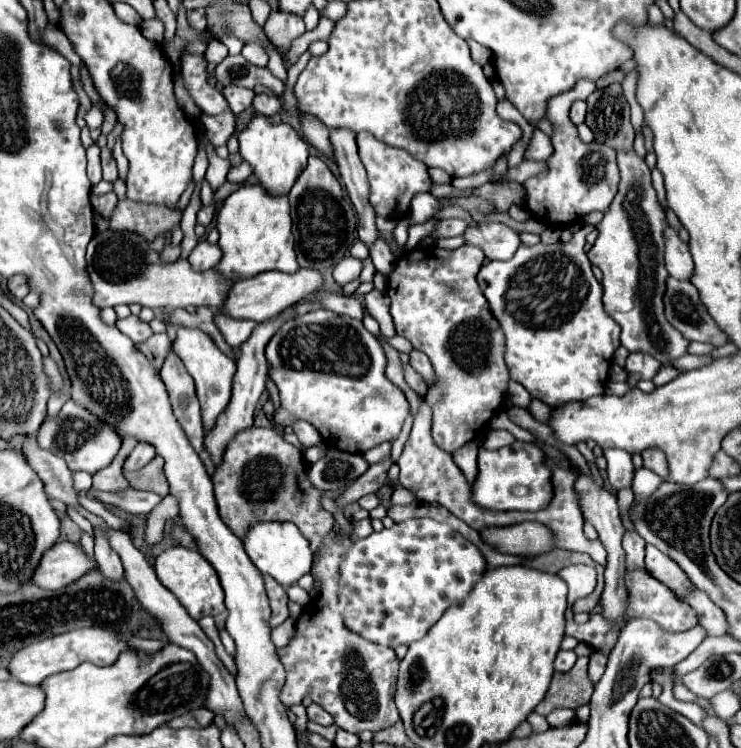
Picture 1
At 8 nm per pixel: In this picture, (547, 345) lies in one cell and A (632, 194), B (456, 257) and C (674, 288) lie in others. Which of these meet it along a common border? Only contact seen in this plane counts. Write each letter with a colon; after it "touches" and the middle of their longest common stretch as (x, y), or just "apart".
A: touches (608, 314)
B: touches (495, 319)
C: apart

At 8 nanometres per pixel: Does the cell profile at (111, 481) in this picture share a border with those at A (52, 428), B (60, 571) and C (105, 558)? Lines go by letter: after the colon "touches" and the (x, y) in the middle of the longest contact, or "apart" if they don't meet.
A: touches (112, 459)
B: apart
C: apart

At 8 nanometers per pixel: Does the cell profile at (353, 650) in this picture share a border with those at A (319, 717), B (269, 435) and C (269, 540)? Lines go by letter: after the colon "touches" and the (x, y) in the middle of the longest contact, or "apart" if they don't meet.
A: touches (325, 710)
B: touches (324, 536)
C: touches (312, 561)

